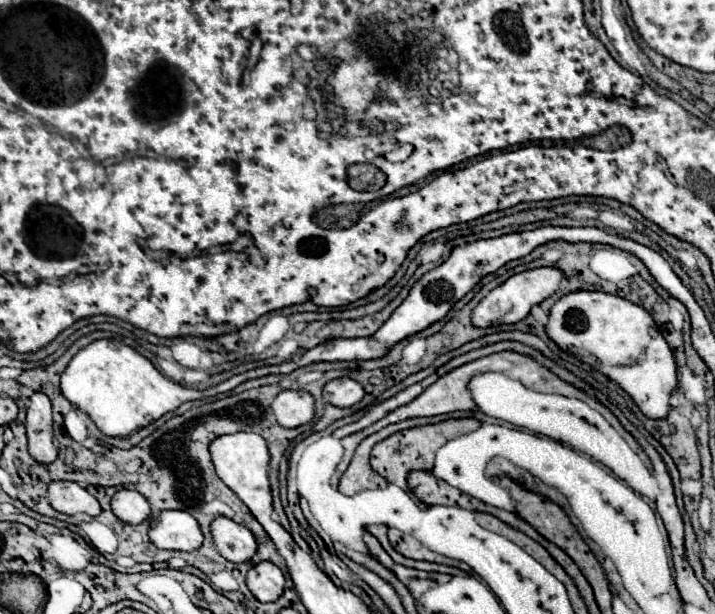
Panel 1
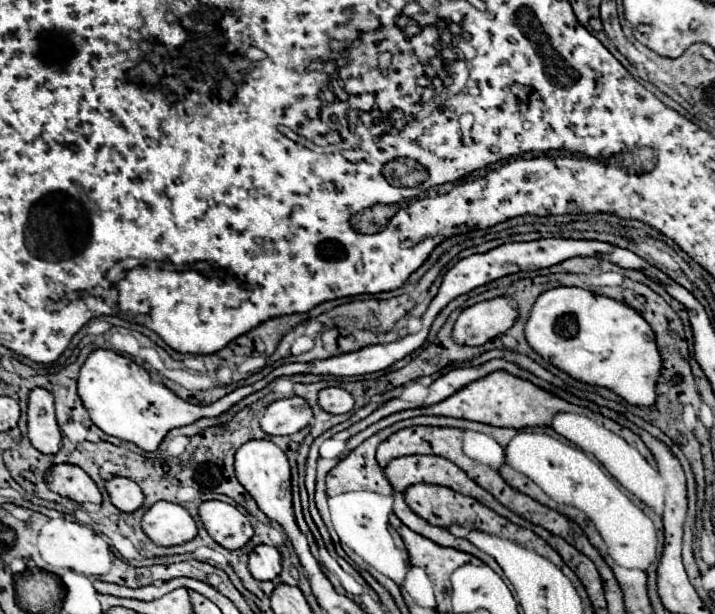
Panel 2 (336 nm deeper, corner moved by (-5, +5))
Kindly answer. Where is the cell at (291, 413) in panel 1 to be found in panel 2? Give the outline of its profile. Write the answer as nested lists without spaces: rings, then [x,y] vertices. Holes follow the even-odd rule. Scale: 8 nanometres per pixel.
[[[302,397],[280,399],[268,405],[260,417],[260,427],[268,435],[292,435],[304,429],[312,419],[312,409]]]

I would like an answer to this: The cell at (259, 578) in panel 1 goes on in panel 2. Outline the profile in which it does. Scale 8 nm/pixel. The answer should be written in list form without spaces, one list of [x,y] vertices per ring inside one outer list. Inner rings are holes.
[[[258,545],[248,555],[248,569],[254,579],[258,581],[272,581],[280,575],[282,557],[276,547],[270,545]]]

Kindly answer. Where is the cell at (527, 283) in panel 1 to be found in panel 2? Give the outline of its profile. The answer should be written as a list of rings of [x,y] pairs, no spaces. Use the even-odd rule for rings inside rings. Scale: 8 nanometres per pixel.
[[[496,297],[482,301],[458,315],[452,339],[458,345],[484,345],[486,341],[504,335],[516,319],[518,311],[510,299]]]

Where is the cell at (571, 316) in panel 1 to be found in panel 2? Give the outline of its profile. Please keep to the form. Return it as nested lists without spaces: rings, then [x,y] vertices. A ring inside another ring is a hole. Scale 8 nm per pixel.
[[[578,287],[548,289],[532,305],[524,335],[528,345],[546,363],[576,381],[606,387],[630,405],[648,407],[656,401],[662,359],[656,349],[654,331],[628,305]]]

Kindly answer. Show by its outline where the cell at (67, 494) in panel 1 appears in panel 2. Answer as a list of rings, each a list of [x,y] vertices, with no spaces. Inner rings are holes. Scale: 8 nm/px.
[[[52,465],[46,473],[46,485],[76,503],[102,503],[102,495],[92,477],[78,465]]]

